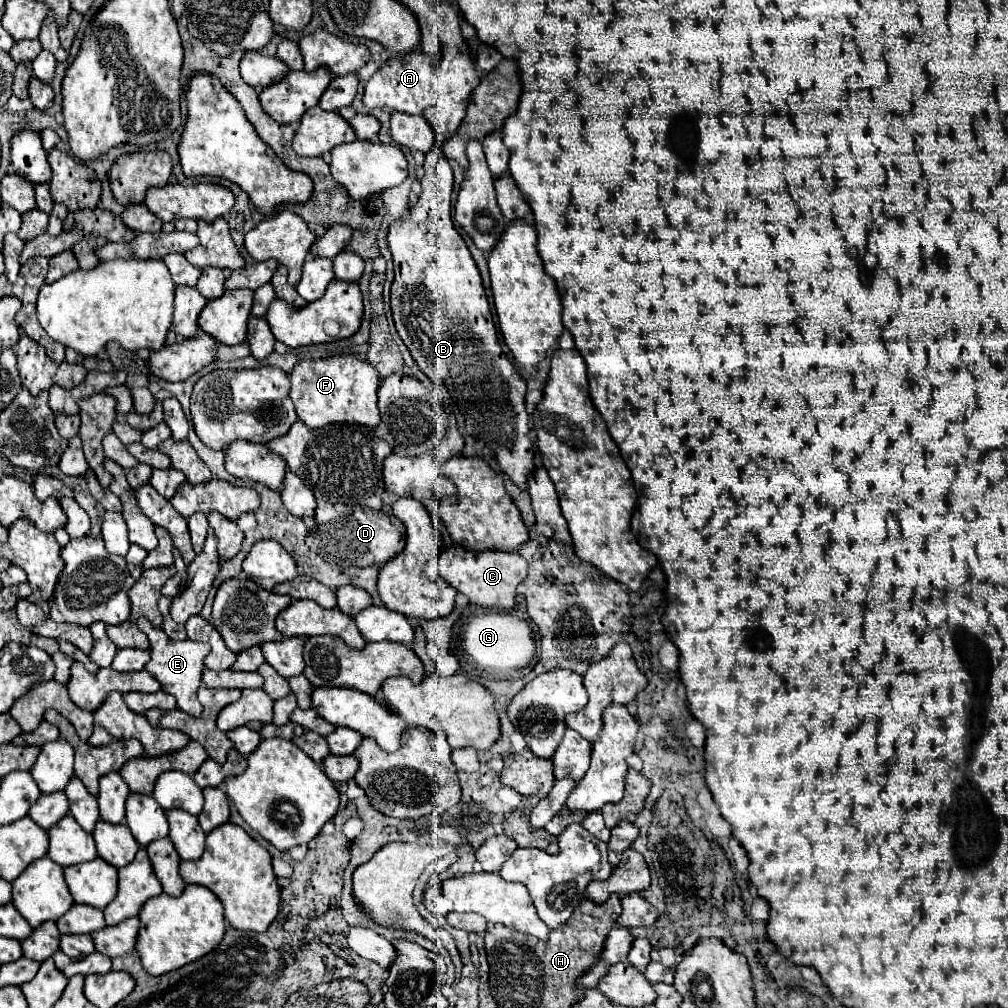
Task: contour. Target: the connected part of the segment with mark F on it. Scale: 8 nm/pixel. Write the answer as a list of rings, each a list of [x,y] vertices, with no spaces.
[[[336,355],[326,359],[302,359],[290,373],[290,399],[300,421],[310,427],[324,427],[328,423],[358,423],[376,427],[378,415],[378,385],[380,377],[368,361],[356,355]]]

